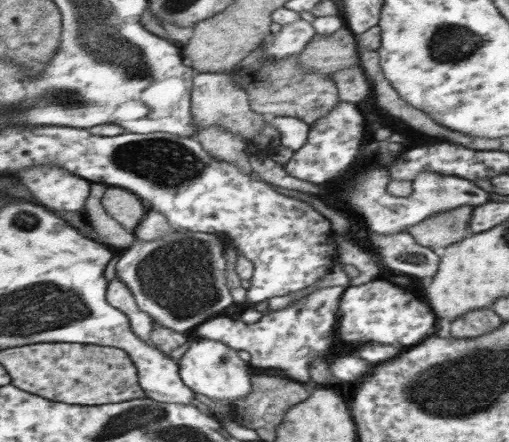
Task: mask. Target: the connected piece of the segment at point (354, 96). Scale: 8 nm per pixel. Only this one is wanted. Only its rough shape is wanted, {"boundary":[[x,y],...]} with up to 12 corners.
{"boundary":[[358,65],[327,73],[340,104],[359,103],[369,86]]}

